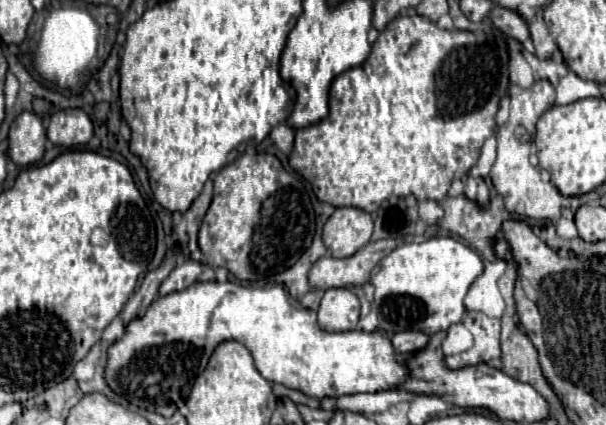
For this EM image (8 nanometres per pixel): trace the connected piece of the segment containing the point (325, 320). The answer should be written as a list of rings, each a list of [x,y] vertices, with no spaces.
[[[331,288],[319,306],[319,326],[327,332],[355,330],[359,322],[359,298],[347,288]]]

